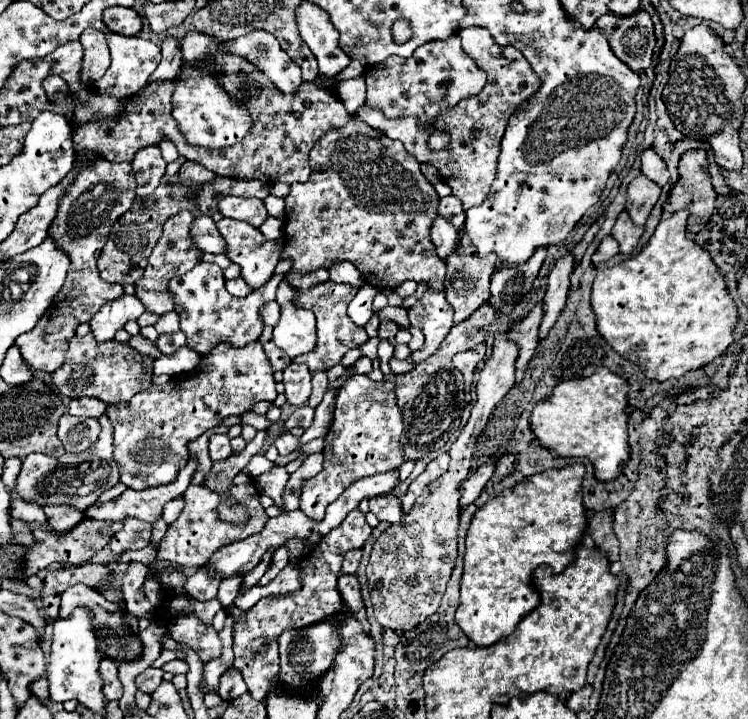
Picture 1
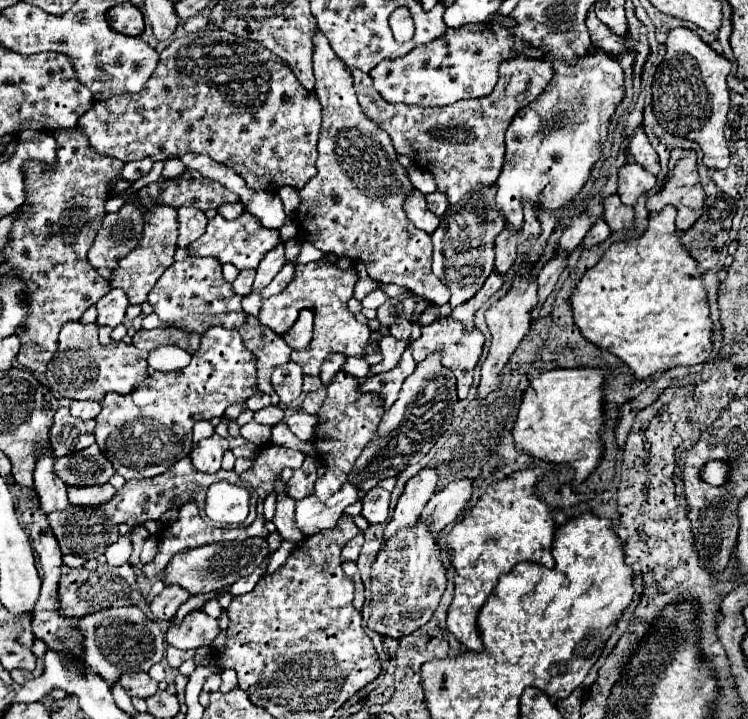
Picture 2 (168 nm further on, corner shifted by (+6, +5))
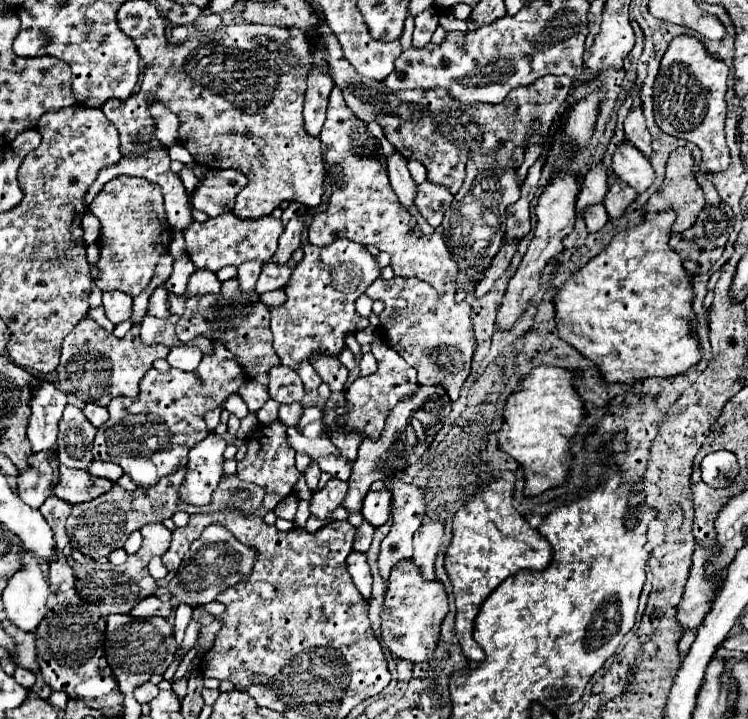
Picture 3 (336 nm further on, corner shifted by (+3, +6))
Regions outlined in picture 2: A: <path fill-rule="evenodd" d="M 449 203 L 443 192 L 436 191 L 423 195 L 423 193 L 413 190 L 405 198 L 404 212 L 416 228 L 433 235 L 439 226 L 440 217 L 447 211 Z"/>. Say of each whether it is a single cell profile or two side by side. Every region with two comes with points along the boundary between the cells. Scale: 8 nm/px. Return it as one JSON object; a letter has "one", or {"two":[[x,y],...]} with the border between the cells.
{"A":{"two":[[425,195],[426,206],[439,217]]}}

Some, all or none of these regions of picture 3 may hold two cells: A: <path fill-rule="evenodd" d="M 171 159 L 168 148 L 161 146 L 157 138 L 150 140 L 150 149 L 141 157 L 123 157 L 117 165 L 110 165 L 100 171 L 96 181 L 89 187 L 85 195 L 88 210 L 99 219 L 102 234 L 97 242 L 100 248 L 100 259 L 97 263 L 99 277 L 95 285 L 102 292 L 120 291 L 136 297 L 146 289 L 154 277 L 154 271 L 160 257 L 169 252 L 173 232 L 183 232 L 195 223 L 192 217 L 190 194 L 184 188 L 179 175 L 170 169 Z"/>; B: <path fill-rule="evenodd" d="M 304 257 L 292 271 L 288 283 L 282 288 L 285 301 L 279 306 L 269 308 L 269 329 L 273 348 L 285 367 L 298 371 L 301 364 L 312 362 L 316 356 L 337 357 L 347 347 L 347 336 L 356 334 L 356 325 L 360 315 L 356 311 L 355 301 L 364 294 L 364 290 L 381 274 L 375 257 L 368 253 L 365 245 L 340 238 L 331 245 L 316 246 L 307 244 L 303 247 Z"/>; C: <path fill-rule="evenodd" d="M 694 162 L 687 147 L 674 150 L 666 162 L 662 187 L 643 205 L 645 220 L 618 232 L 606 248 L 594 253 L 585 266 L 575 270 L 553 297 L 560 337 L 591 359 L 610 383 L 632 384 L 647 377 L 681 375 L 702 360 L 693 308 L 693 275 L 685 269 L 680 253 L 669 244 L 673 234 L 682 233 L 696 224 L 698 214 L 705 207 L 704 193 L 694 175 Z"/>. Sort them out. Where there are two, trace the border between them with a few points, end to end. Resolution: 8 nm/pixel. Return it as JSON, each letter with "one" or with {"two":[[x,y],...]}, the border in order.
{"A":{"two":[[89,204],[93,197],[117,174],[144,178],[159,187],[167,222],[174,230]]},"B":"one","C":{"two":[[646,216],[671,208],[676,216],[671,224],[671,231],[673,233]]}}

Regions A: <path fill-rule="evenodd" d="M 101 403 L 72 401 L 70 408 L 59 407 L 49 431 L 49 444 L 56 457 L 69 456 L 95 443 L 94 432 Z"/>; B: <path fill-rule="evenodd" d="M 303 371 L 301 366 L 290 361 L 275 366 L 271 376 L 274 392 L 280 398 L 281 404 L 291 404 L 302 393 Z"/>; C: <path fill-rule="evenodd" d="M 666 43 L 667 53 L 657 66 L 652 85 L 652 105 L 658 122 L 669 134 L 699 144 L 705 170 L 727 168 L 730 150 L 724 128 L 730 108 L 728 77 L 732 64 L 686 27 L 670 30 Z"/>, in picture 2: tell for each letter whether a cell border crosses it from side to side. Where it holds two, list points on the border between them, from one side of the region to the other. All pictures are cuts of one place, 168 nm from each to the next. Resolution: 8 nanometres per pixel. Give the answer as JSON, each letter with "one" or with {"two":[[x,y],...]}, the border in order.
{"A":{"two":[[70,408],[69,411],[80,419],[93,419]]},"B":"one","C":"one"}

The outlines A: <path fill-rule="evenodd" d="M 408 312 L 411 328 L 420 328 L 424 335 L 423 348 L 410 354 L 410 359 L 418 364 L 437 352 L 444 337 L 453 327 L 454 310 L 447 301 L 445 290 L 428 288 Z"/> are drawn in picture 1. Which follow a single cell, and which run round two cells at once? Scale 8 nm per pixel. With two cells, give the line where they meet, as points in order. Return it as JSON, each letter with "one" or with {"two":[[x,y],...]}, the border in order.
{"A":"one"}

